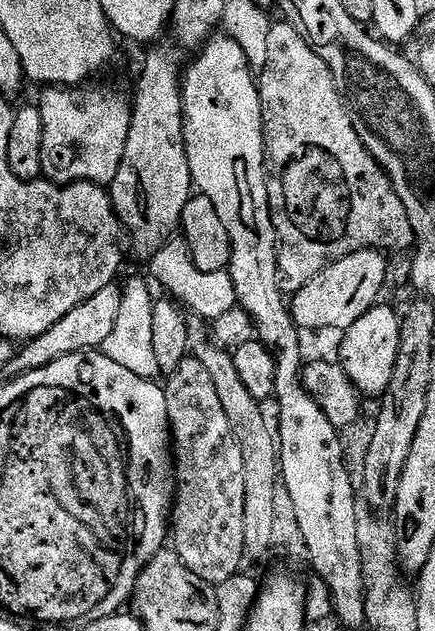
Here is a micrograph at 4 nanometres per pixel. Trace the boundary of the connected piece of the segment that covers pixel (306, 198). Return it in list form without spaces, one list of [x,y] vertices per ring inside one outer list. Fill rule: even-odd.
[[[289,21],[275,22],[268,33],[268,61],[260,69],[257,76],[258,92],[262,102],[262,131],[266,134],[266,169],[268,178],[268,197],[270,198],[270,216],[274,222],[274,228],[278,234],[278,271],[282,275],[282,282],[287,292],[293,293],[307,286],[313,278],[332,266],[334,262],[341,258],[348,257],[349,254],[356,253],[358,250],[368,250],[374,248],[383,253],[391,253],[397,247],[409,248],[412,243],[410,233],[410,222],[408,213],[400,201],[400,197],[394,192],[394,186],[390,184],[390,178],[386,175],[381,165],[372,157],[364,145],[364,141],[358,136],[358,128],[354,122],[354,116],[351,115],[349,107],[346,106],[342,95],[338,92],[336,81],[328,69],[328,65],[317,53],[314,52],[310,42],[302,36],[301,31]]]

